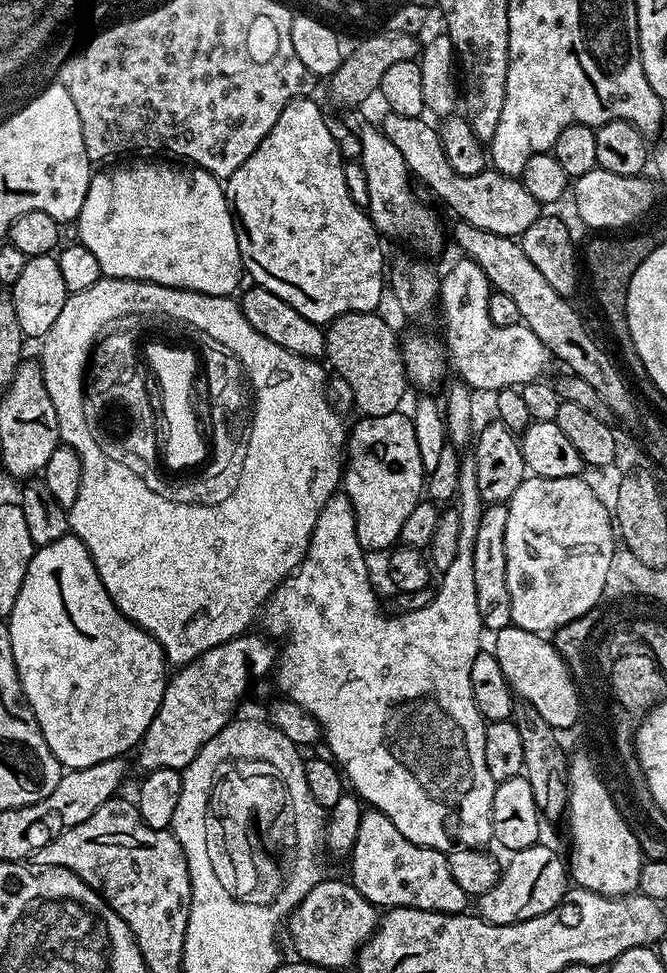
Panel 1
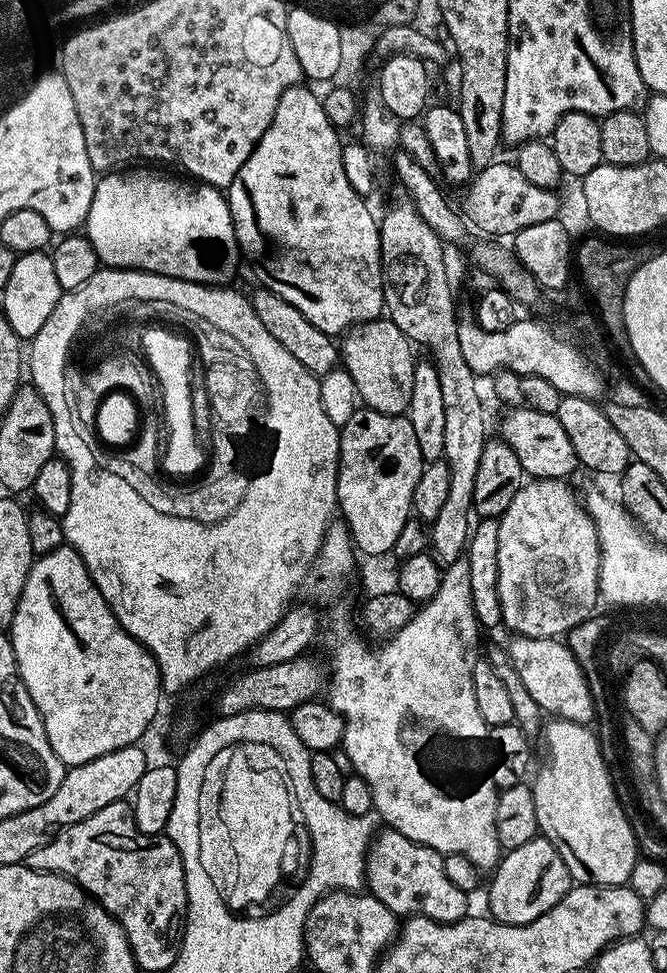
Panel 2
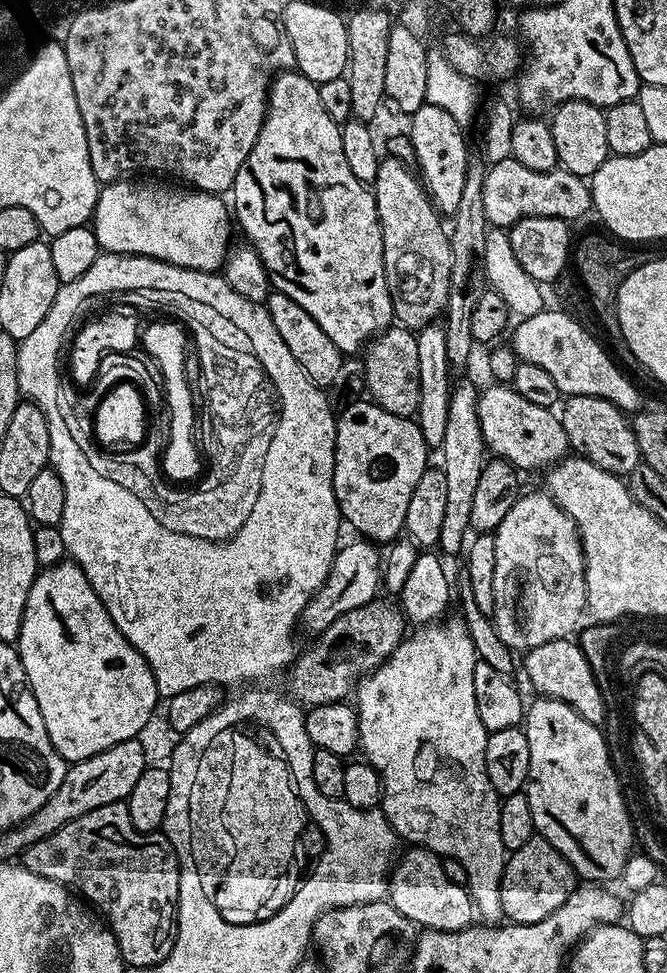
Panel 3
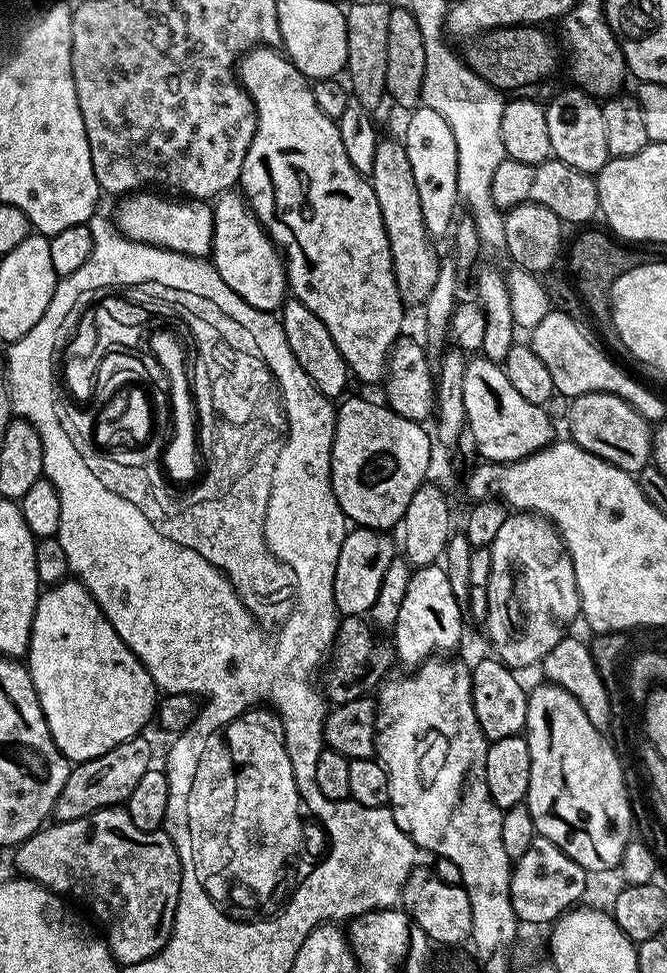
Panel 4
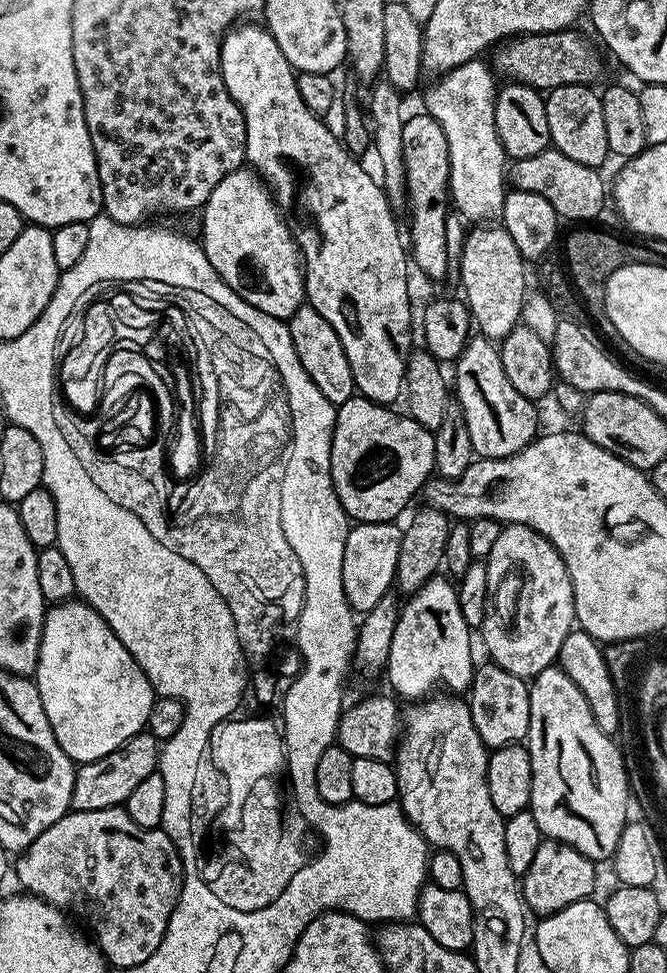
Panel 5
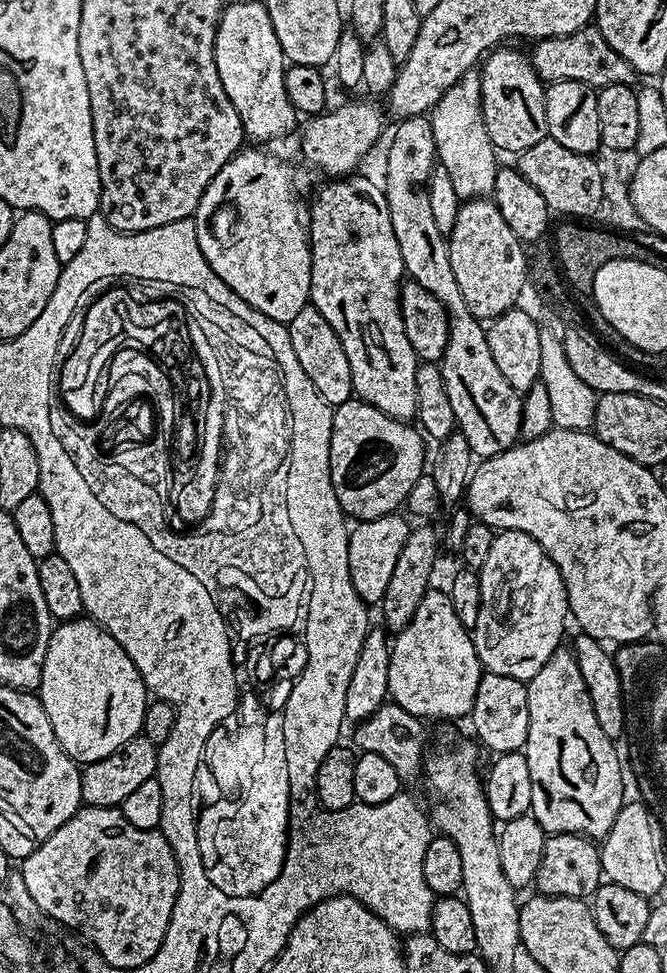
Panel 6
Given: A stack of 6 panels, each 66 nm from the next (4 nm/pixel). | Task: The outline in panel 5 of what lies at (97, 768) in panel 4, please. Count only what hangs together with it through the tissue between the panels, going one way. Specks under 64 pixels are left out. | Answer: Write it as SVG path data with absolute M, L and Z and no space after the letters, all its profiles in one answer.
M142 731L131 736L118 750L106 754L106 758L98 758L89 764L81 764L76 770L74 794L71 811L106 810L123 806L126 798L150 775L157 771L160 762L161 745L149 732Z

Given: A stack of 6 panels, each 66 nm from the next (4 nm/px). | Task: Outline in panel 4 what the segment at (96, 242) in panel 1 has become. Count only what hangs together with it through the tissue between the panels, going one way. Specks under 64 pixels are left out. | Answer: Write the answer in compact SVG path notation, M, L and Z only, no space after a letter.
M156 190L133 192L121 199L116 208L114 227L126 238L143 244L153 244L159 248L169 248L178 254L207 257L212 251L214 238L213 205L191 198L167 200Z

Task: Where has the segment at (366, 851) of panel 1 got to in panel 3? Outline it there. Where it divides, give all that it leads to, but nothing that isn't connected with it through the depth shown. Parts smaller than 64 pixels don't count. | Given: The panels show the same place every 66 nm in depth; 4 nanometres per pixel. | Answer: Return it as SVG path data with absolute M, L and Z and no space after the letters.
M419 846L407 850L409 852L404 857L401 855L390 869L388 903L398 910L398 914L406 914L412 924L430 932L457 932L469 927L474 920L474 901L468 895L467 887L446 878L444 860L436 853Z

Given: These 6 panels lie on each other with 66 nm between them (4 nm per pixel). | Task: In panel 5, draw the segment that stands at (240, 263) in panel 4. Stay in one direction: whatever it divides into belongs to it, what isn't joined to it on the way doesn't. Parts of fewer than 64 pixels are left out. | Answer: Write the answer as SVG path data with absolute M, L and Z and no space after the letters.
M252 170L226 174L226 178L222 178L218 186L214 186L214 194L210 194L210 198L204 204L202 215L204 215L200 220L200 232L204 235L202 247L206 258L210 258L210 266L218 270L222 282L226 282L226 286L230 286L230 290L234 290L246 302L250 302L250 306L258 306L262 314L270 314L287 322L294 314L294 310L298 310L306 300L302 261L293 229L280 221L281 209L274 203L272 193L263 179Z

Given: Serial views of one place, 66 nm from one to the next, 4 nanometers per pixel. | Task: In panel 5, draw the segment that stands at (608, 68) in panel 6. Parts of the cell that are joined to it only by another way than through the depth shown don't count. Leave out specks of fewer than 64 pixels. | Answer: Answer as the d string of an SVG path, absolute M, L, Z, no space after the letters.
M571 28L511 37L493 51L491 67L497 75L504 75L505 79L515 83L530 85L539 92L549 92L562 85L596 84L604 70L602 58L596 50L597 45L576 31Z

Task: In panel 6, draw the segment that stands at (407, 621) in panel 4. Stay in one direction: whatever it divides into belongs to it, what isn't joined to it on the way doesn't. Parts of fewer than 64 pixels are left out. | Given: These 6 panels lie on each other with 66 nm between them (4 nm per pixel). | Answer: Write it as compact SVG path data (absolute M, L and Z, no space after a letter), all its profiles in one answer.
M430 590L422 598L414 618L404 629L395 633L391 641L390 674L388 675L388 694L391 703L402 706L412 716L432 720L456 720L459 716L467 717L474 706L474 694L478 694L478 682L482 675L482 665L474 650L472 633L469 628L458 622L454 602L447 591Z

